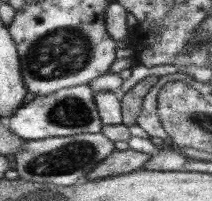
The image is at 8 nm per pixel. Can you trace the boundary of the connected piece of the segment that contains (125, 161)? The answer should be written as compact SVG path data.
M129 148L128 150L116 150L105 160L102 160L90 173L87 179L94 181L108 177L116 177L125 173L141 170L152 154Z

